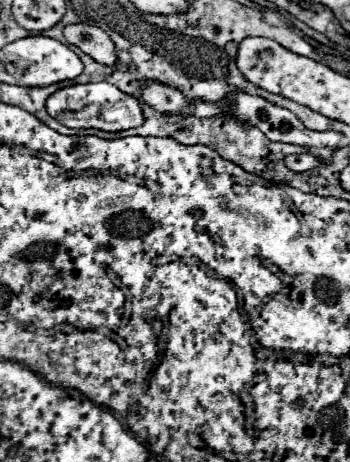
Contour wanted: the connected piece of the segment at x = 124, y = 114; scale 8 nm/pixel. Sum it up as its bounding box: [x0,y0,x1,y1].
[46,82,144,132]

